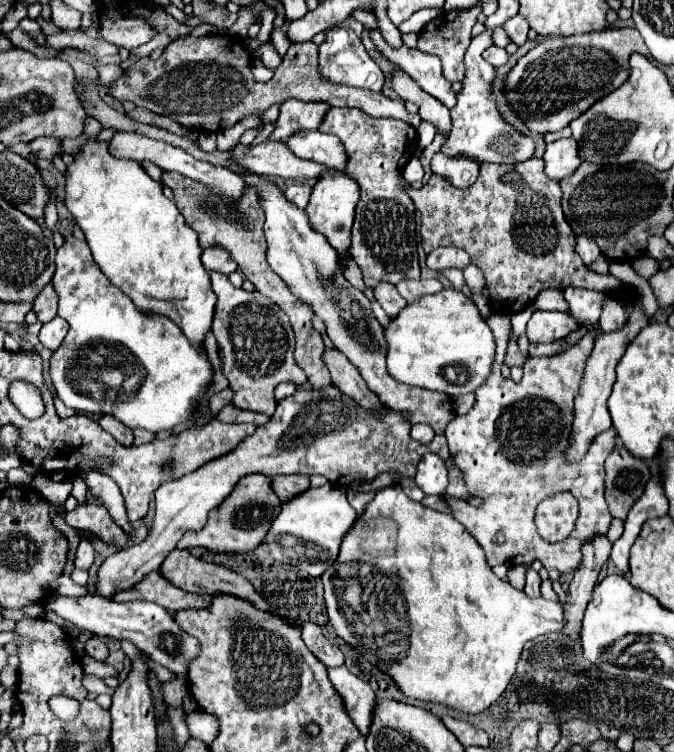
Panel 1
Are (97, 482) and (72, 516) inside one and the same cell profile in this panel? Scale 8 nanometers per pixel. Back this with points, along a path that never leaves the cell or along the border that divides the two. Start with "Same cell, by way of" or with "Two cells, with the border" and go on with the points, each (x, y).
Two cells, with the border (92, 494), (103, 500), (111, 517), (128, 534)

